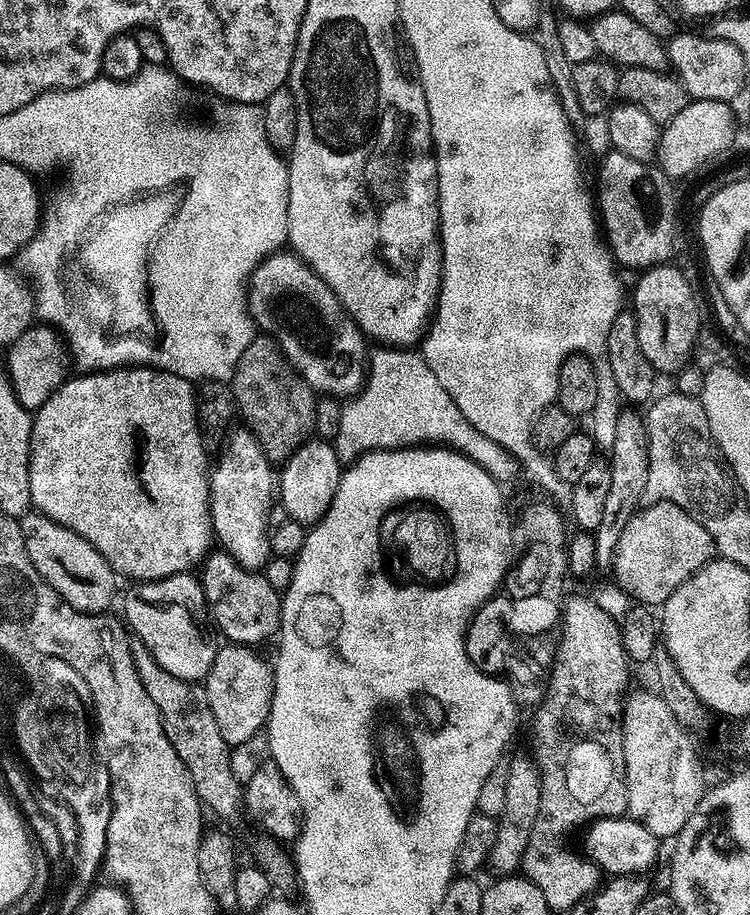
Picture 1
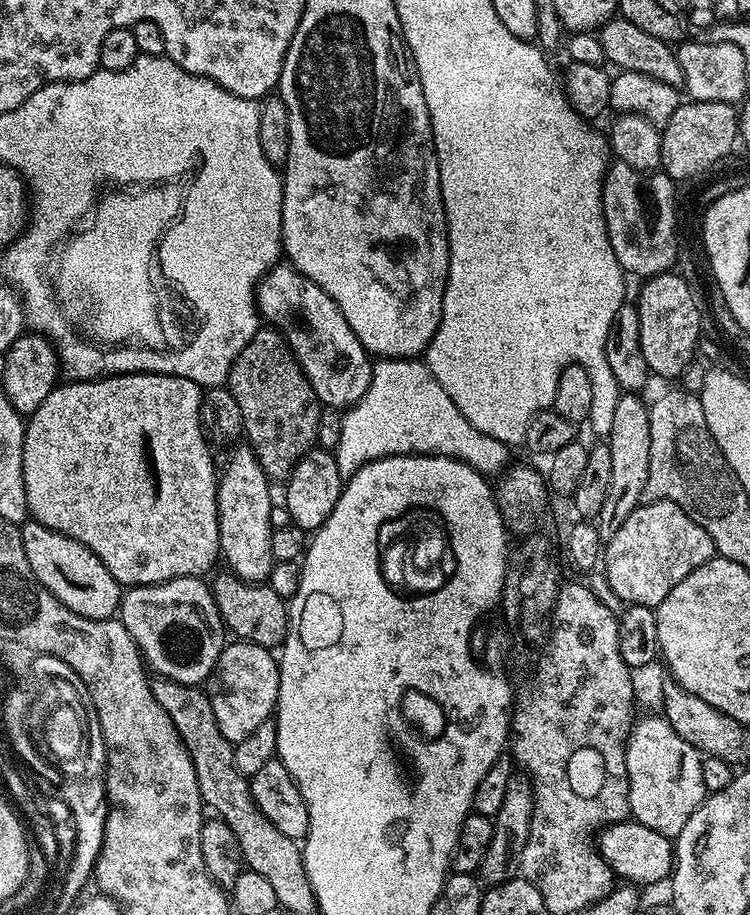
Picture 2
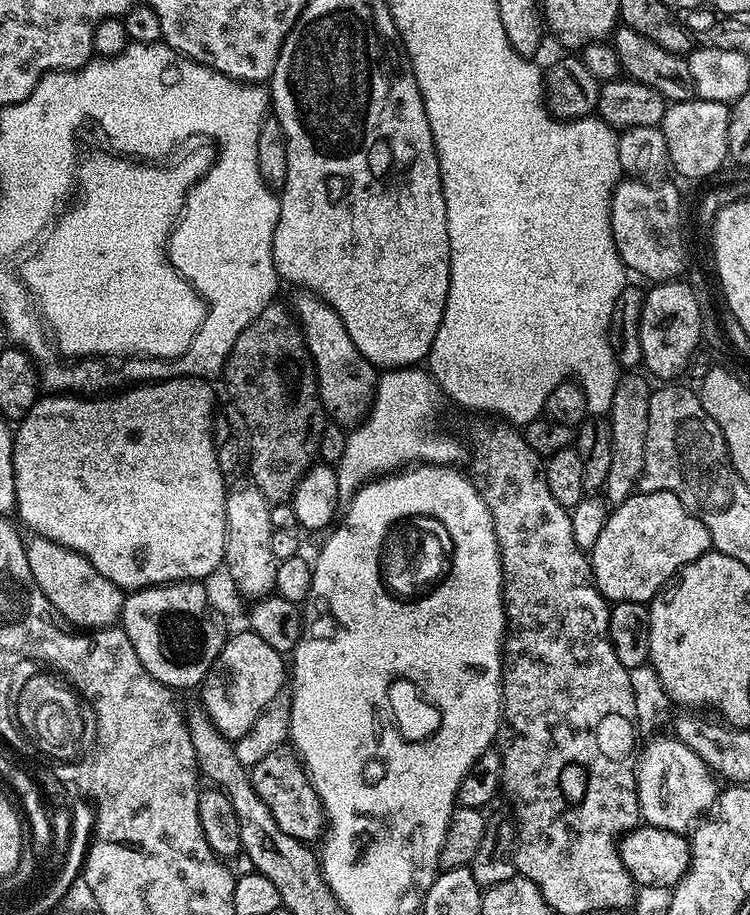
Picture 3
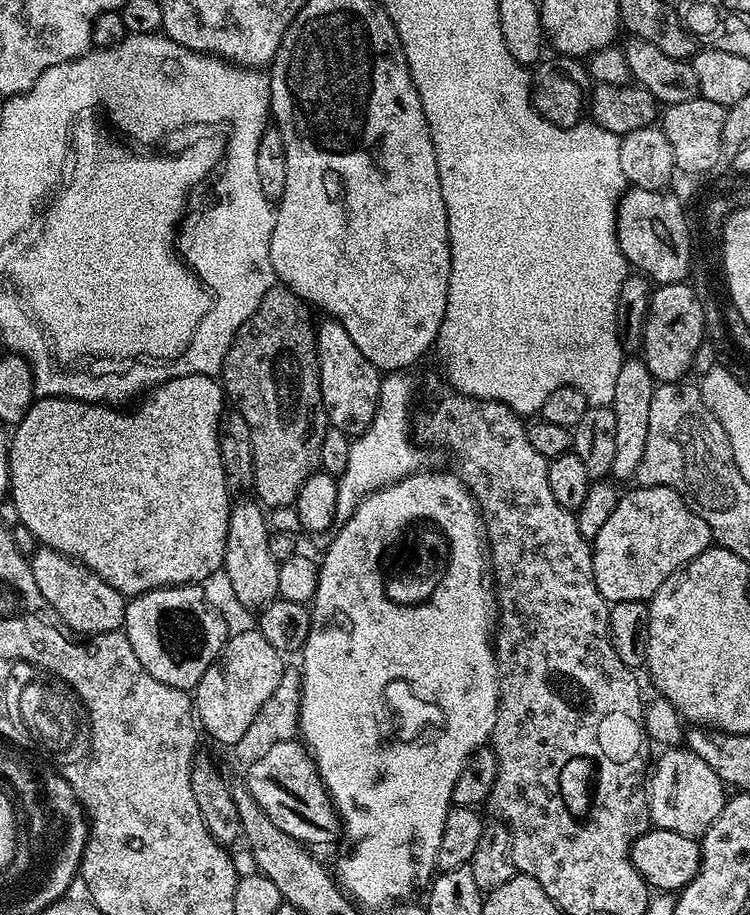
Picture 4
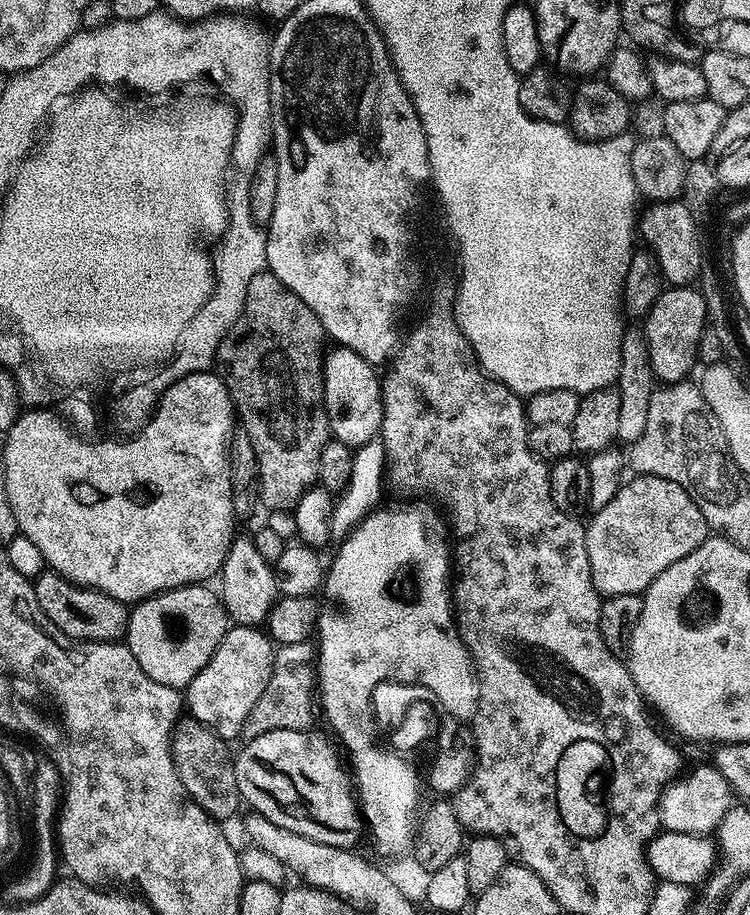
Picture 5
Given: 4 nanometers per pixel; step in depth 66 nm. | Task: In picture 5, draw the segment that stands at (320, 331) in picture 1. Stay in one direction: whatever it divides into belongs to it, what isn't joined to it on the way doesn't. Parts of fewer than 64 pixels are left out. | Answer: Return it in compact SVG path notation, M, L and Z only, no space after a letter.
M333 347L324 357L324 409L328 415L328 431L353 450L381 435L384 422L384 390L381 377L376 377L377 369L366 358L354 354L354 350Z

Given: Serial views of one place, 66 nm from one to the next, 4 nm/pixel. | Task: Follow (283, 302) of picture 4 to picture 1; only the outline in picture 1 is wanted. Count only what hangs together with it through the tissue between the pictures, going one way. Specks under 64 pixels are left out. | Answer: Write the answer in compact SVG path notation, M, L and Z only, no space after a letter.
M256 338L250 346L246 346L246 354L242 354L242 358L238 360L238 366L234 370L230 381L230 387L232 390L232 397L236 400L236 411L242 417L244 415L243 423L247 426L248 430L253 432L256 436L256 441L262 446L262 450L266 454L266 458L269 462L283 462L292 456L296 451L299 450L301 444L305 440L309 439L313 435L314 429L312 423L314 422L314 410L316 409L316 401L318 399L317 393L301 378L300 373L284 359L284 353L276 347L275 343L268 338Z

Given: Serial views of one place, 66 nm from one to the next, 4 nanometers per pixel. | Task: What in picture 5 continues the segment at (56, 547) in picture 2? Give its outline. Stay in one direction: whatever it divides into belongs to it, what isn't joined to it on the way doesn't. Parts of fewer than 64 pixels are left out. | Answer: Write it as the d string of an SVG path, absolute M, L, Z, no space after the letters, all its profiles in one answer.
M44 570L40 577L35 577L38 606L71 640L110 640L120 642L125 639L128 630L129 609L122 602L110 598L95 588L83 588L71 580L60 576L53 570Z

